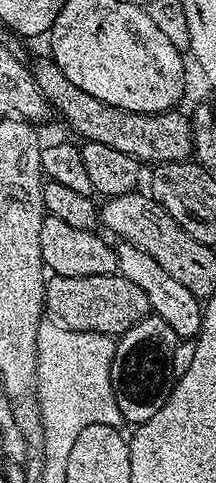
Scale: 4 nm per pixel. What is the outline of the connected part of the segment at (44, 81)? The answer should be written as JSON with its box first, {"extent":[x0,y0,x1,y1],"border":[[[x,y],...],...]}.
{"extent":[32,57,192,165],"border":[[[50,57],[34,63],[32,76],[49,108],[55,114],[57,111],[81,135],[81,140],[118,149],[118,153],[126,153],[144,165],[183,163],[192,155],[192,125],[189,116],[179,115],[179,110],[138,113],[106,105],[106,101],[90,97],[86,89],[78,89],[78,85],[74,85]]]}

